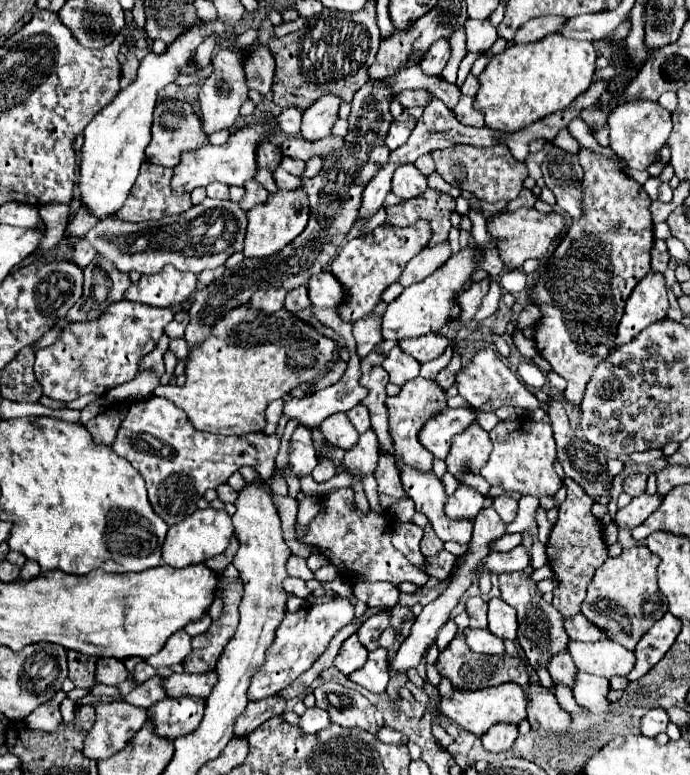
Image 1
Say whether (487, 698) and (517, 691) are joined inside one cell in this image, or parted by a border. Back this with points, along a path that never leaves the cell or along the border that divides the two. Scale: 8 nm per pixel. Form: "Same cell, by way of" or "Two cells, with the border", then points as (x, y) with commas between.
Same cell, by way of (502, 694)

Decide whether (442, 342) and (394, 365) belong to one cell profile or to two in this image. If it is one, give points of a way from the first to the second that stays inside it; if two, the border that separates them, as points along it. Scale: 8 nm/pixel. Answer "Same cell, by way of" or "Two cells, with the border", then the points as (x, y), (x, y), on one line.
Two cells, with the border (397, 344), (405, 353), (417, 359), (421, 364)

